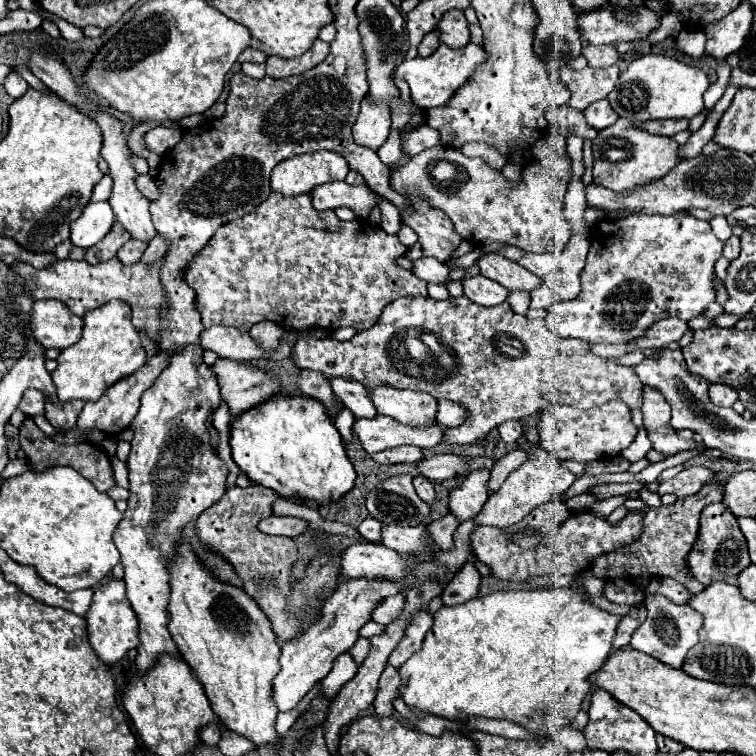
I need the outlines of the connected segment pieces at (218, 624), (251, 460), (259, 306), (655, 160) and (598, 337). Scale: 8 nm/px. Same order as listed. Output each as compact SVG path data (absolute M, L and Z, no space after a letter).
M185 538L177 540L175 552L167 560L167 570L169 570L169 588L171 588L171 596L167 604L169 632L183 660L191 666L193 674L203 684L217 718L225 724L225 728L249 738L257 748L263 744L277 742L279 740L275 732L277 708L273 708L273 700L269 700L269 692L271 692L271 680L279 672L281 646L277 644L277 636L271 630L271 622L257 606L257 602L247 592L243 592L243 588L231 586L215 578L211 568L207 568L199 560L199 556L195 554L195 550Z
M275 394L263 404L241 412L231 422L229 444L235 464L249 480L273 488L285 498L297 496L323 504L341 498L355 480L343 438L333 426L325 404L315 398Z
M271 192L251 214L237 218L221 226L209 246L201 250L201 256L185 272L187 284L197 292L197 308L201 312L205 328L215 324L227 324L237 328L249 328L261 320L277 322L285 328L305 330L321 326L329 332L351 326L357 332L373 328L383 308L401 296L428 296L445 300L449 293L445 285L417 280L411 272L401 272L397 258L405 255L407 248L397 236L387 234L383 228L371 228L367 220L343 222L333 210L315 210L311 196L285 198L279 192Z
M617 120L613 126L599 130L593 140L593 180L609 190L627 192L637 184L647 184L649 180L657 180L681 160L679 144L669 136L653 136L643 128L635 128L627 120Z
M685 212L673 216L631 214L627 218L593 224L589 236L599 238L591 240L589 246L587 262L581 272L581 294L575 300L553 304L545 318L557 336L575 336L591 344L629 342L641 336L657 320L675 316L687 322L699 316L715 300L713 264L721 256L723 242L713 234L709 222Z

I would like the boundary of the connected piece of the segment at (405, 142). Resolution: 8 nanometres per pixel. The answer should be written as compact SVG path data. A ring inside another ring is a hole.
M427 124L411 130L411 132L405 132L401 136L401 148L409 154L409 156L415 156L419 152L423 152L425 148L429 146L437 146L439 144L439 132L429 128Z

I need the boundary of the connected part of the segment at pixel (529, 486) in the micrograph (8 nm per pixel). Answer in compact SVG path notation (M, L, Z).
M537 446L537 448L529 450L529 460L523 466L519 466L517 470L513 470L507 476L507 480L503 482L503 486L495 494L489 496L483 510L473 518L473 522L475 524L499 524L503 528L517 524L537 506L541 506L545 502L559 500L573 482L575 482L575 474L565 470L561 466L561 460L545 454L543 448Z

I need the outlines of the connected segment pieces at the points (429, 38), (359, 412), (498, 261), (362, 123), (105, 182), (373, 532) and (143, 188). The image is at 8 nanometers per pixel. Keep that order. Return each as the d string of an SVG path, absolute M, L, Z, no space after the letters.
M435 32L427 34L427 36L423 38L423 42L419 44L419 56L429 56L429 54L433 54L433 52L439 48L439 44L441 44L441 34L435 34Z
M333 376L331 380L335 396L353 412L355 418L373 418L377 410L373 408L373 402L365 398L365 386L361 382L351 382L339 376Z
M481 254L475 264L479 266L479 272L483 276L499 282L507 290L531 292L533 288L537 288L537 284L541 284L541 278L537 278L535 274L525 270L519 262L509 260L501 254Z
M363 100L359 118L353 126L353 140L359 146L379 150L389 138L389 128L391 128L389 108L373 108L369 100Z
M105 174L105 178L95 186L91 200L93 200L93 202L107 200L107 198L111 196L111 186L113 186L113 180L111 180L111 176L109 176L109 174Z
M365 518L361 524L359 524L359 534L371 542L381 542L381 528L383 524L379 524L379 520L375 518Z
M149 174L137 176L137 178L135 178L135 184L137 184L137 190L139 190L145 198L149 198L149 200L157 198L157 184L155 184L155 180L153 180Z

